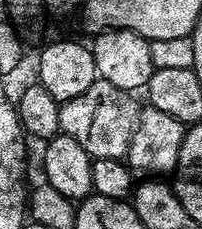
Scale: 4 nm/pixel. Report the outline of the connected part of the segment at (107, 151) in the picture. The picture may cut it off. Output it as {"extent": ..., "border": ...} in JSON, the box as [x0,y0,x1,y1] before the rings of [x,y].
{"extent":[60,77,142,159],"border":[[[97,77],[86,93],[78,93],[78,97],[60,104],[61,132],[74,137],[74,141],[78,141],[78,145],[82,145],[82,149],[86,149],[93,159],[124,159],[132,144],[142,110],[141,104],[136,104],[136,98],[133,92],[118,89],[118,85],[110,85],[110,81]]]}

